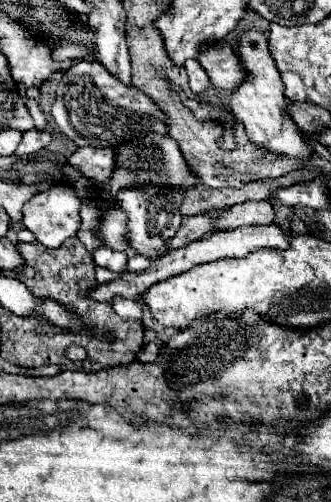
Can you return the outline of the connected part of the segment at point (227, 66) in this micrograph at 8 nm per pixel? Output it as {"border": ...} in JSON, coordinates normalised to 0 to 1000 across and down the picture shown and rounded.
{"border":[[[680,80],[613,88],[613,100],[601,104],[595,120],[650,175],[698,179],[716,175],[728,159],[740,159],[740,139],[716,108],[698,100],[698,92]]]}

